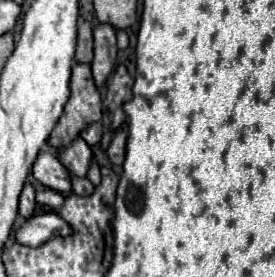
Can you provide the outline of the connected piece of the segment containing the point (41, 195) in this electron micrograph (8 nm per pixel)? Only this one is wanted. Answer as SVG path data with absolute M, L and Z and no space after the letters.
M45 189L36 193L36 201L41 205L46 204L58 209L63 205L64 197L61 193Z

